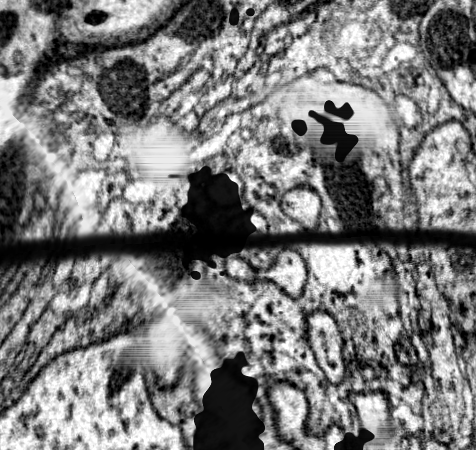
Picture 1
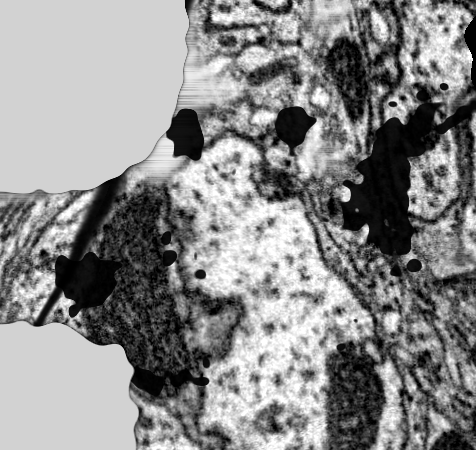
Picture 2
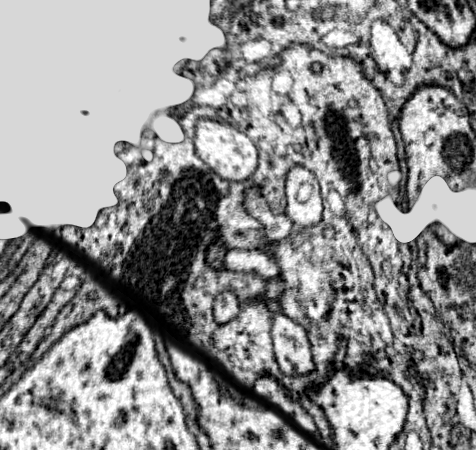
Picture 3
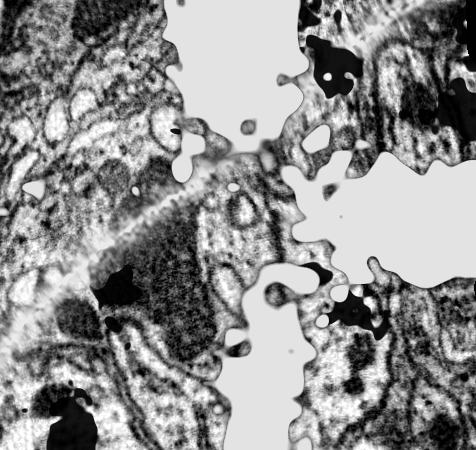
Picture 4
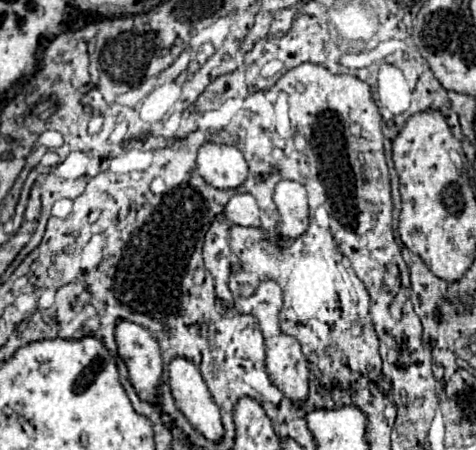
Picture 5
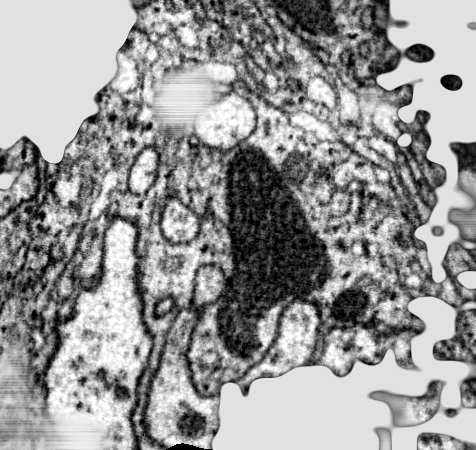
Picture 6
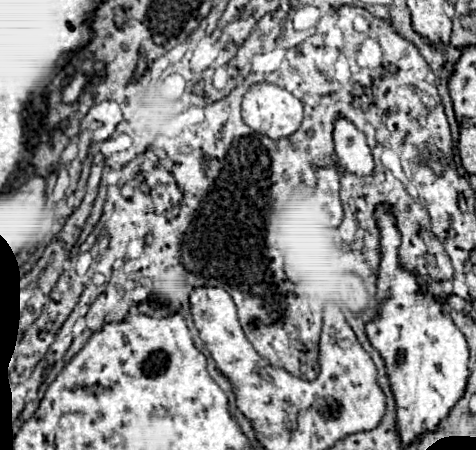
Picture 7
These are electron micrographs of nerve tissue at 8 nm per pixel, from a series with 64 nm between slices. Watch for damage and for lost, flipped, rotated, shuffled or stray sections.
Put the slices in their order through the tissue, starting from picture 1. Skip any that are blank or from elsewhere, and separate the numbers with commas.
1, 5, 3, 7, 6, 4, 2

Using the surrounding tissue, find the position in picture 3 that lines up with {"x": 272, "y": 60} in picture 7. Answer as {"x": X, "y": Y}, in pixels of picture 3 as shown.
{"x": 218, "y": 94}

